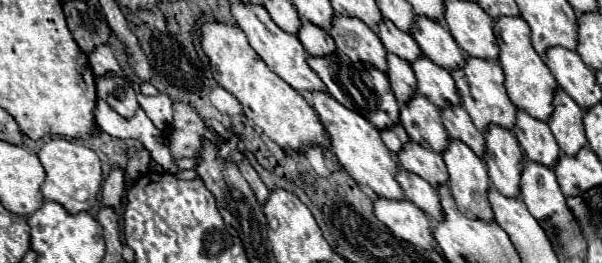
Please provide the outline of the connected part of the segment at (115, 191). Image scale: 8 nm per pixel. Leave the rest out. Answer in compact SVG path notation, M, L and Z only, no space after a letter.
M113 168L101 188L101 206L117 210L121 206L121 194L123 194L123 170Z

